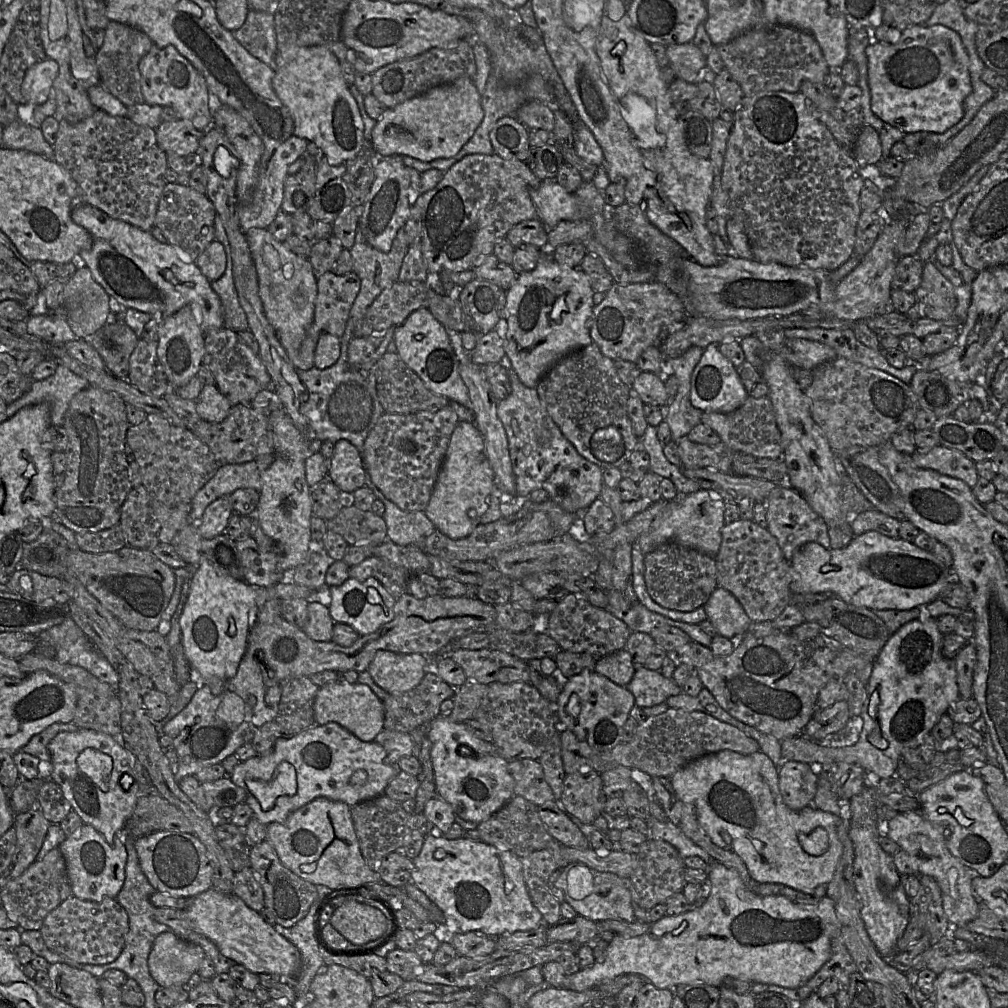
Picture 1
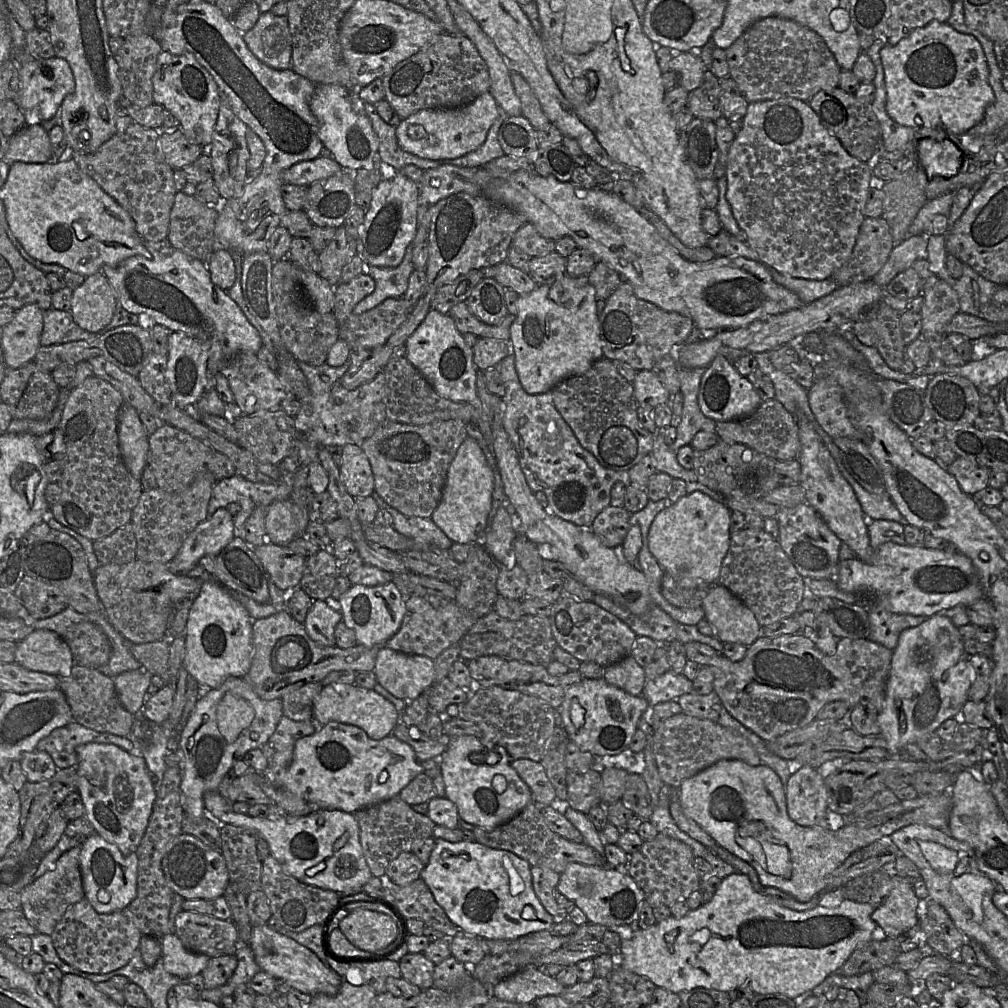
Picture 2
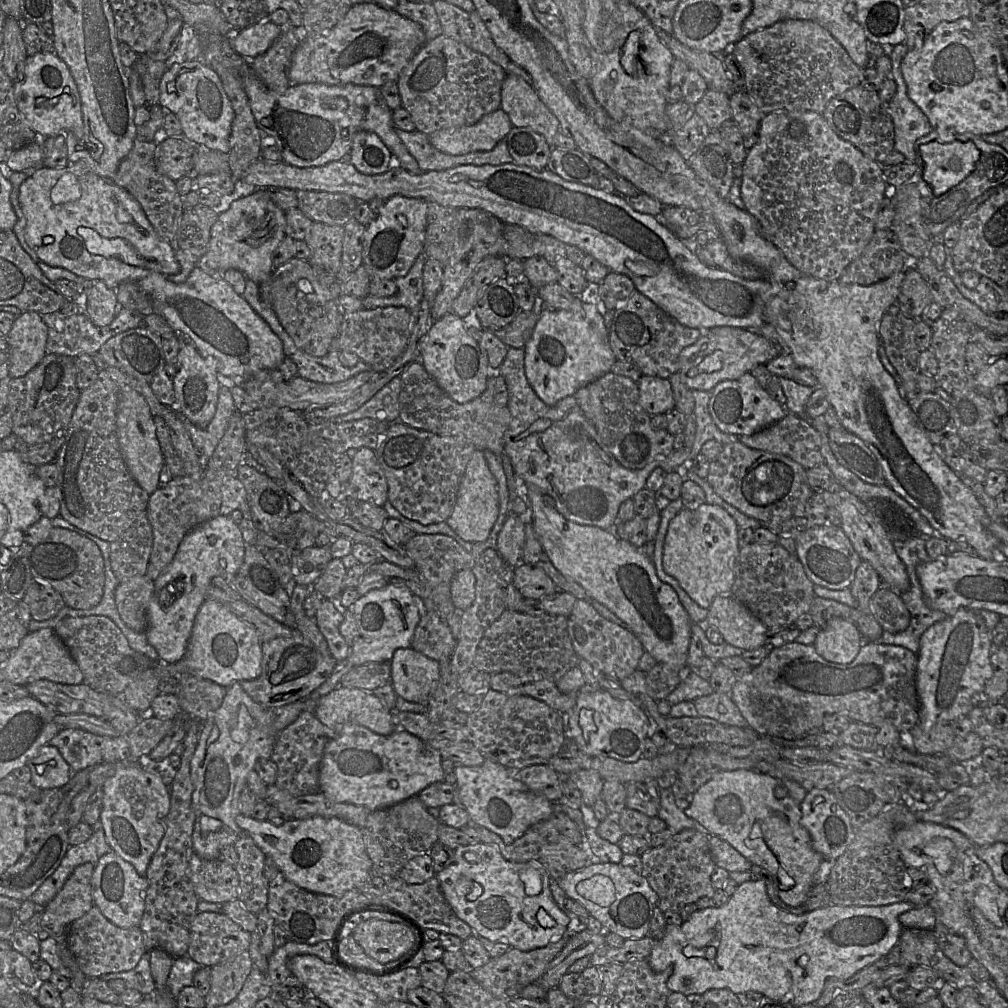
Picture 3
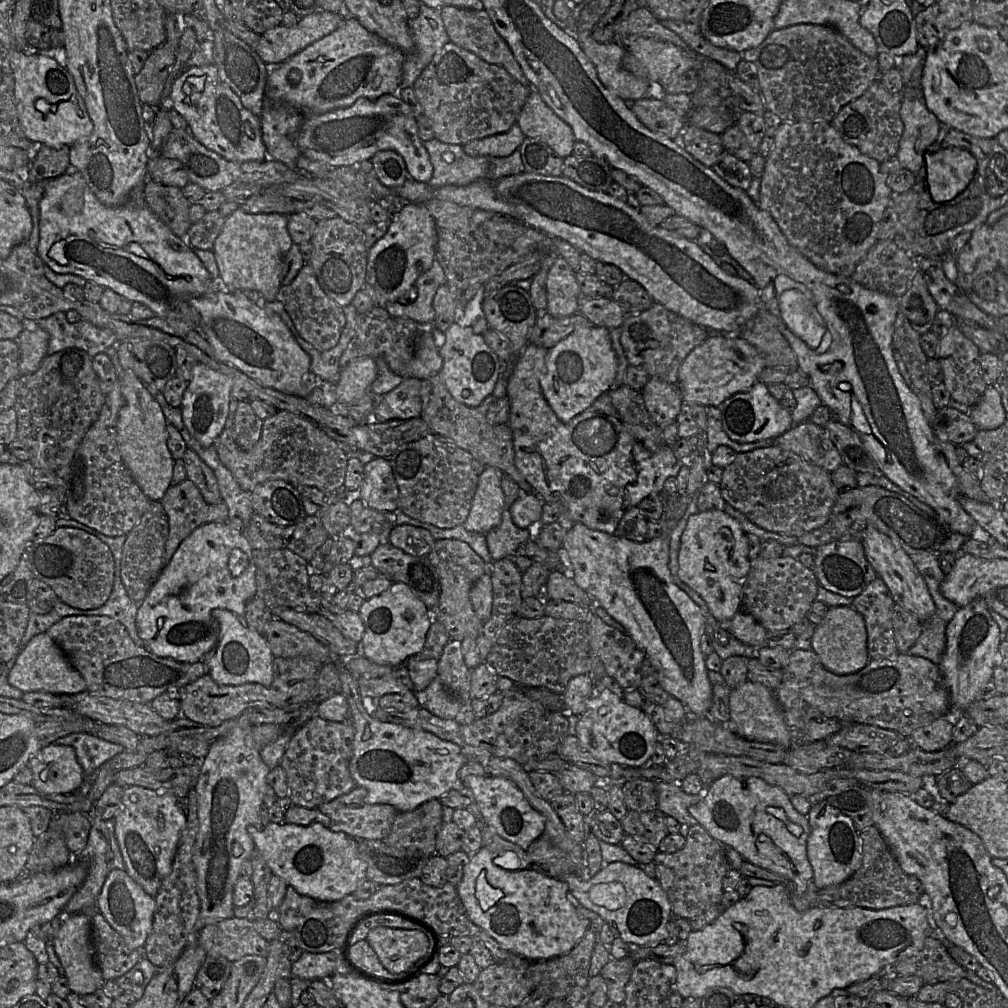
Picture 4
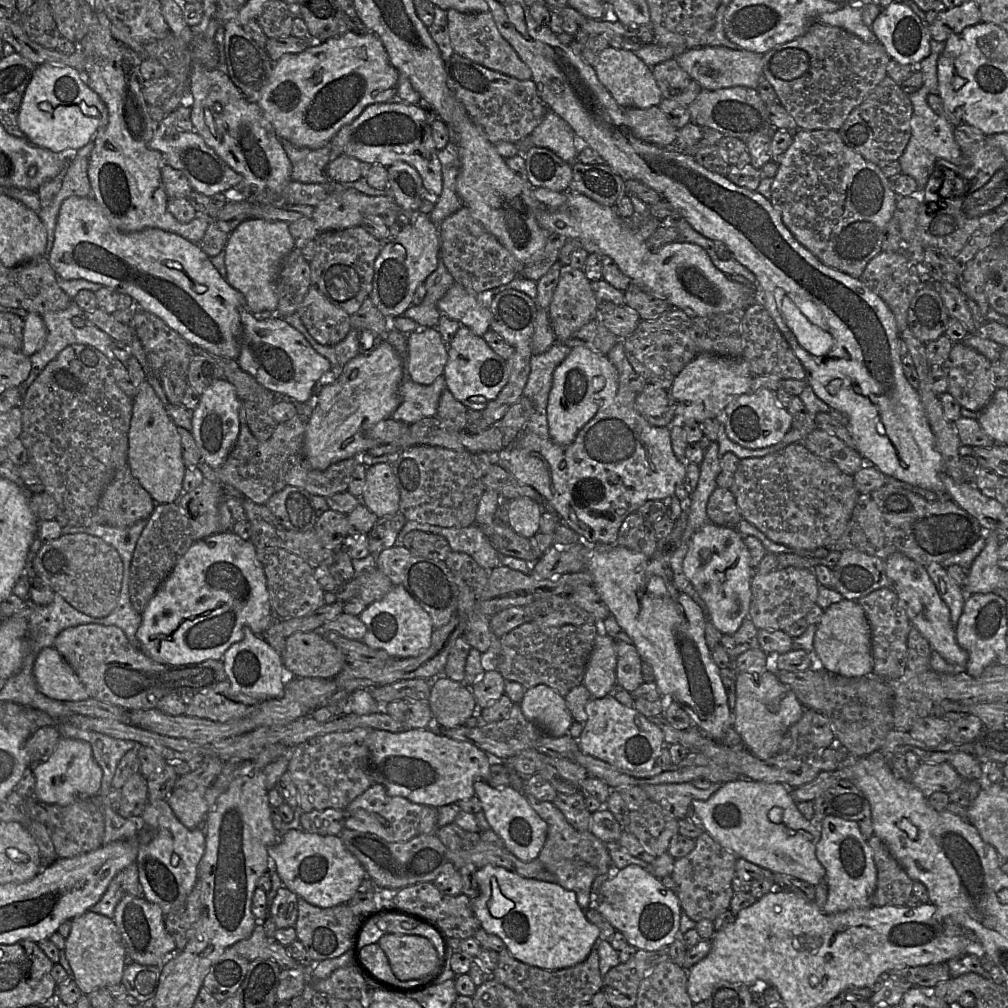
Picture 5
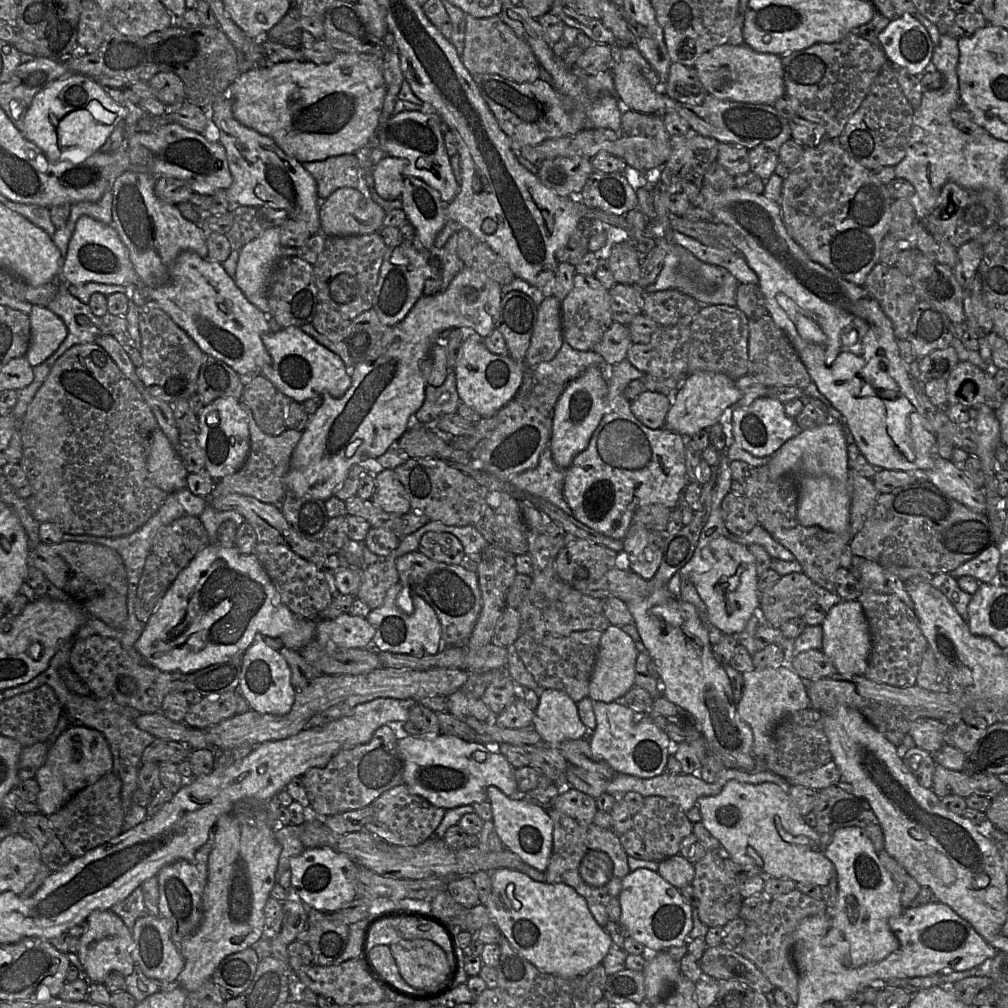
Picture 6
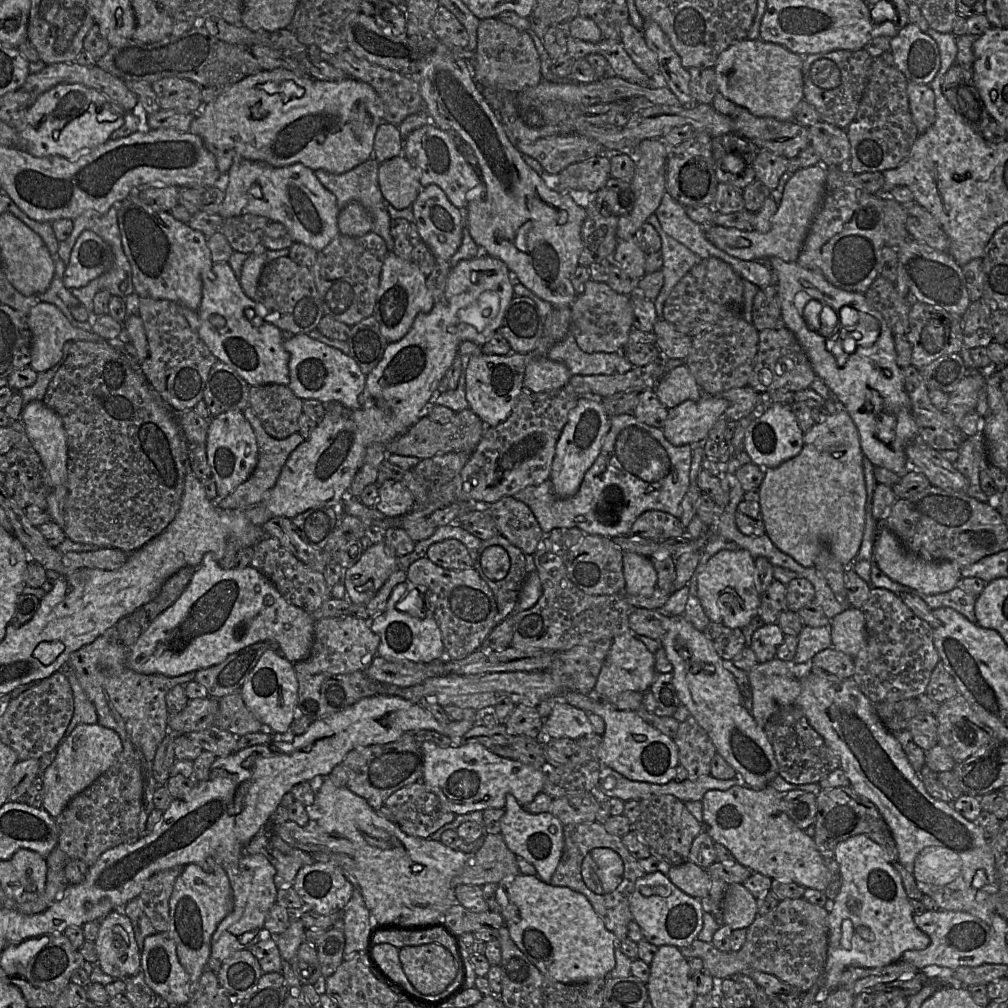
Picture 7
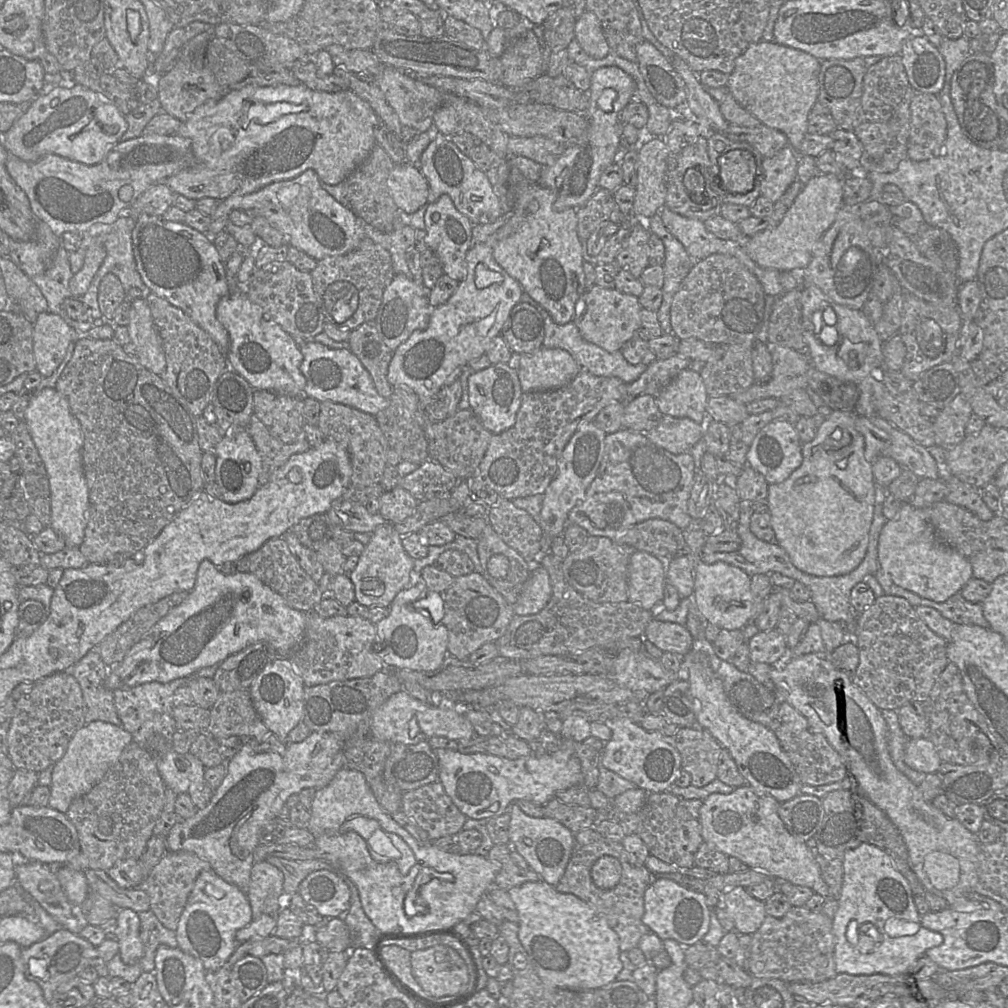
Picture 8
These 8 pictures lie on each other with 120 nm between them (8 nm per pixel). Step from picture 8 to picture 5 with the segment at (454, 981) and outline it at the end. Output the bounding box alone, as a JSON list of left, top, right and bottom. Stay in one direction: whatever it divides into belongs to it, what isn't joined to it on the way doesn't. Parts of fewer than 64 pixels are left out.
[378,934,440,985]

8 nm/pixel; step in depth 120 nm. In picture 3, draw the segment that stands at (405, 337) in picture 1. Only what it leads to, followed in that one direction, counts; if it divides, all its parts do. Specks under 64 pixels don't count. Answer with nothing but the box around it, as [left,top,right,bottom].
[418,313,492,403]

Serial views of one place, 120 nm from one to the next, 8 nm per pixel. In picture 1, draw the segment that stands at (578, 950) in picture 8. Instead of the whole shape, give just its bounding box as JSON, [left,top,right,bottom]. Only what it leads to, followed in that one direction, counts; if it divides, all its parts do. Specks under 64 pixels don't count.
[411,834,543,938]

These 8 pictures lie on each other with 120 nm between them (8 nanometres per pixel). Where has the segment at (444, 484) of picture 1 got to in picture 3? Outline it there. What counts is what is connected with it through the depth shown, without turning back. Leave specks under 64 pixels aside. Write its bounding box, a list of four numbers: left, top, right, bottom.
[446,450,499,541]

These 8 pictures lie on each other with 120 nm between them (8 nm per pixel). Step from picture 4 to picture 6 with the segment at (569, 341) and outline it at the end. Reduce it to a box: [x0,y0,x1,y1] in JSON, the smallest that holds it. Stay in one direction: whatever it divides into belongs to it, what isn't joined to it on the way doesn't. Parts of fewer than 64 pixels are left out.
[549,367,608,467]

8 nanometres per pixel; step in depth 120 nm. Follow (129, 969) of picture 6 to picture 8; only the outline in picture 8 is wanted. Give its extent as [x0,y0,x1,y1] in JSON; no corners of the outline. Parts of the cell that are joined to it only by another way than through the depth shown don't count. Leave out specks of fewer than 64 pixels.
[116,908,144,964]

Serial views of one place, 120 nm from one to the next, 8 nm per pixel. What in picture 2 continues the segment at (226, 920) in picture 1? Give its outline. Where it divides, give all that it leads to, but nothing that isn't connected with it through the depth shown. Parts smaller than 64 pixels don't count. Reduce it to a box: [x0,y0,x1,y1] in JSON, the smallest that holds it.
[248,924,341,996]

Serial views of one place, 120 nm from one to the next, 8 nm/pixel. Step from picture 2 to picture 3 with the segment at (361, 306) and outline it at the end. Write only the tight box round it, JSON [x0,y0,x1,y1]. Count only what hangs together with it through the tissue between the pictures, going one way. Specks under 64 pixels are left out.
[363,253,425,309]

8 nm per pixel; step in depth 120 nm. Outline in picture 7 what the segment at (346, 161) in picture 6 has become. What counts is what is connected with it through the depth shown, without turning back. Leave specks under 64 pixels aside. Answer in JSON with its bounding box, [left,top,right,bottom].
[314,158,394,251]

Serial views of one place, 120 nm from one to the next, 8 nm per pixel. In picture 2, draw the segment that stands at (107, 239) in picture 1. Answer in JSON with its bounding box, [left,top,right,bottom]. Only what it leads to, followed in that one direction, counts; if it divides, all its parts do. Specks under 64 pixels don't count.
[101,250,263,376]

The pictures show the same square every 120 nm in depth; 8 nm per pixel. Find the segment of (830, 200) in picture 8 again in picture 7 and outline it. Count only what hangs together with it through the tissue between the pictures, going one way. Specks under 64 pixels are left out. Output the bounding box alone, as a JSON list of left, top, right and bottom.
[705,164,827,262]

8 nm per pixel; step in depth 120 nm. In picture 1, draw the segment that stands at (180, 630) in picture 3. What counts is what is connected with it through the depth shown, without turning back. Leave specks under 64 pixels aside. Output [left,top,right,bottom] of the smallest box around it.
[198,496,235,539]

